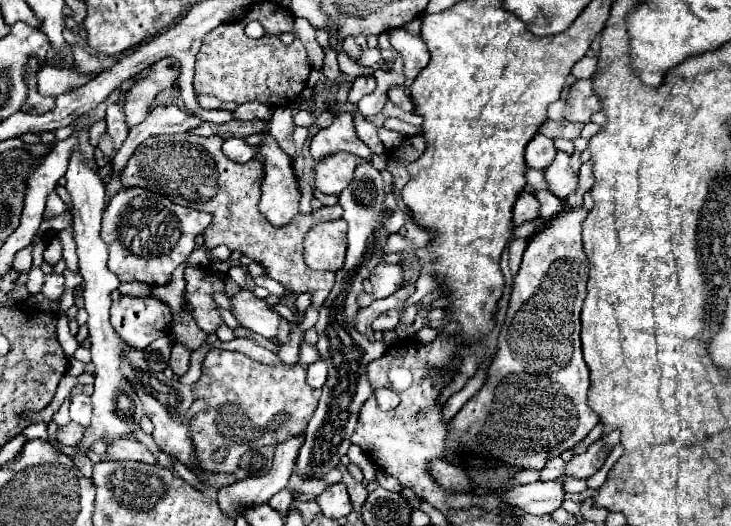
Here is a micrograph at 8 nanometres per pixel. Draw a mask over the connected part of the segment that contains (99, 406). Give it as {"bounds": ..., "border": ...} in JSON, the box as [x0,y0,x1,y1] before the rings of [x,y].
{"bounds":[66,149,144,447],"border":[[[74,149],[70,155],[68,171],[66,171],[66,189],[72,197],[72,217],[74,217],[74,239],[76,239],[76,251],[80,259],[80,273],[84,277],[84,309],[88,311],[88,329],[90,329],[90,341],[92,341],[92,363],[96,367],[94,371],[94,393],[92,393],[92,405],[94,405],[94,417],[90,427],[84,433],[84,439],[80,441],[82,447],[92,445],[96,439],[134,439],[134,431],[138,429],[138,423],[144,415],[144,407],[140,403],[140,397],[136,395],[134,387],[124,379],[120,367],[124,361],[124,341],[112,331],[110,325],[110,305],[112,305],[112,291],[118,289],[120,281],[112,271],[108,271],[108,247],[100,239],[100,217],[106,207],[104,199],[104,183],[98,175],[98,171],[90,165],[90,161],[84,157],[80,149]]]}

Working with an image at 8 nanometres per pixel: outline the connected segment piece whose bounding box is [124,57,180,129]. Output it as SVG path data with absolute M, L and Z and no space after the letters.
M164 57L164 59L156 61L152 65L150 73L126 93L124 113L126 113L128 129L136 127L138 123L144 121L144 117L148 117L154 97L160 91L164 91L166 87L172 87L178 73L180 73L180 63L176 63L176 59L172 59L172 57Z

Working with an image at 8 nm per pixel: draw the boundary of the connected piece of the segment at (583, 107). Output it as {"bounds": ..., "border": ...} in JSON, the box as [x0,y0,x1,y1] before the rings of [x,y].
{"bounds":[564,79,602,123],"border":[[[580,79],[570,87],[570,97],[566,101],[566,113],[564,117],[568,121],[580,121],[588,123],[594,113],[602,111],[602,101],[594,93],[594,81],[592,79]]]}

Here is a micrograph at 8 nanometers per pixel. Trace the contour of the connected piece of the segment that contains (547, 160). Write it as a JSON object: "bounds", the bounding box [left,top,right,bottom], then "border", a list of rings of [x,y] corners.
{"bounds":[526,133,556,171],"border":[[[536,133],[530,139],[530,143],[526,145],[526,163],[528,163],[528,167],[534,167],[538,171],[542,171],[544,167],[548,167],[552,163],[554,155],[556,155],[554,143],[546,135]]]}

